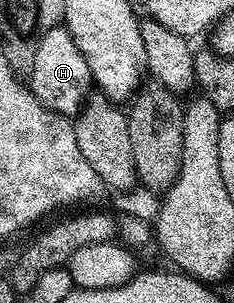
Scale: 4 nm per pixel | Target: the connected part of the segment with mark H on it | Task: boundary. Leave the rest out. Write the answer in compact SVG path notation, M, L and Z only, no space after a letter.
M64 24L54 29L46 29L36 38L35 67L27 75L29 90L51 111L63 114L70 119L76 118L88 96L91 87L91 78L87 59L83 59L83 51L75 47L75 39L71 39L69 30Z

